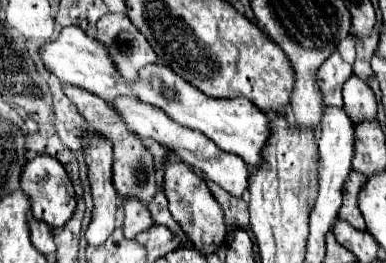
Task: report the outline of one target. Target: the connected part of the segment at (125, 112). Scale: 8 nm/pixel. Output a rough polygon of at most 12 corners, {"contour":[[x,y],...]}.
{"contour":[[135,97],[115,111],[143,139],[155,139],[235,197],[249,167],[203,133],[171,121]]}

